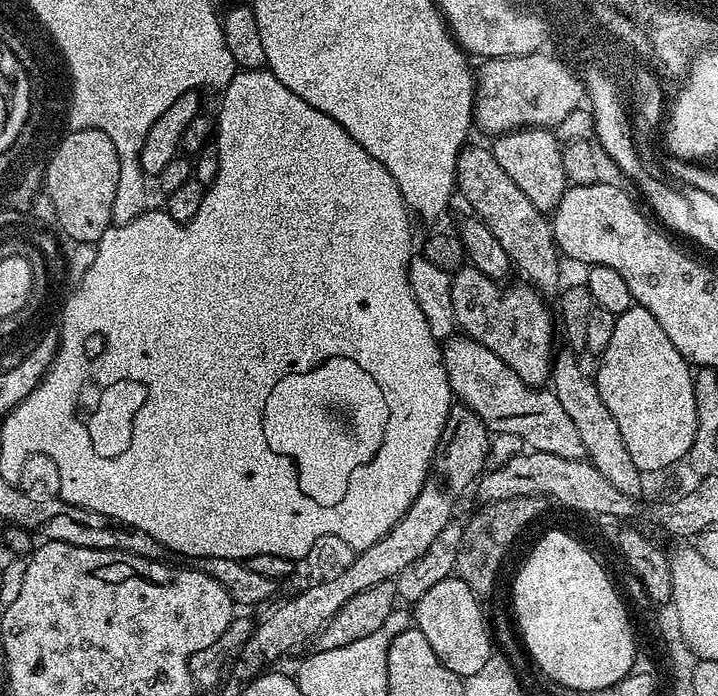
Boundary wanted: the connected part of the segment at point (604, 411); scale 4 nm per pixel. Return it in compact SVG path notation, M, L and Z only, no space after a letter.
M562 348L562 351L559 349L555 353L550 377L551 389L557 396L558 402L564 407L568 417L572 419L589 463L594 465L595 469L622 494L635 500L639 499L639 495L644 490L643 473L634 465L634 460L626 448L626 442L622 439L622 430L619 429L618 422L614 420L610 410L602 401L595 381L589 375L588 377L584 375L575 356L577 355L568 348Z

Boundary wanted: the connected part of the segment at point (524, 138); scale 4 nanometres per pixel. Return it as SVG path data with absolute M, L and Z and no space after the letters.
M516 128L513 132L505 132L504 135L495 137L490 144L491 152L499 165L506 170L523 194L530 198L534 206L545 214L555 212L558 202L564 197L564 189L569 187L566 174L562 170L564 150L561 141L556 141L556 134L551 128Z

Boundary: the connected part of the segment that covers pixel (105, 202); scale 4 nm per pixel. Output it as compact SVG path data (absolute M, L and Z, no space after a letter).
M79 131L57 152L48 175L49 196L57 210L56 224L76 244L95 244L111 228L114 190L118 190L118 170L112 144L99 131Z

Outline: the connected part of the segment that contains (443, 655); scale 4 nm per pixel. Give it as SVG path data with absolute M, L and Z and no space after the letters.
M453 574L437 582L431 590L426 590L426 594L422 594L422 598L414 604L415 627L426 634L426 642L434 646L437 658L462 678L477 673L494 653L490 624L479 602L468 581Z

